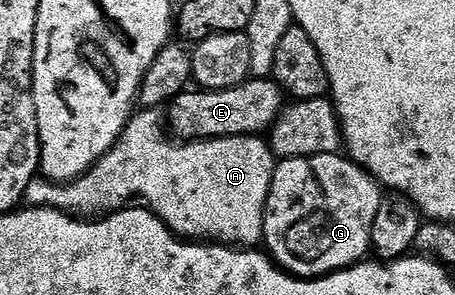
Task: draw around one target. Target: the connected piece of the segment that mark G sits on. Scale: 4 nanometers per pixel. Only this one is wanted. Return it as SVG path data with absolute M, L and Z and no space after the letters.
M318 154L310 158L280 160L274 170L264 211L263 247L283 271L301 278L319 278L341 268L351 268L369 255L372 247L370 230L374 230L374 218L378 218L381 199L381 185L351 158L340 154Z

